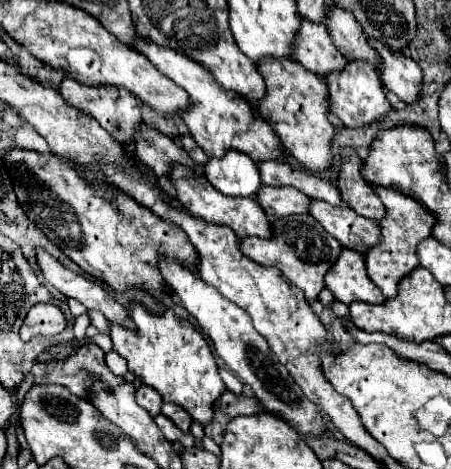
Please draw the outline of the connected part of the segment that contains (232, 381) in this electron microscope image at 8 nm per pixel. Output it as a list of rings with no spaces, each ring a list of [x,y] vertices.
[[[219,368],[219,374],[226,387],[236,395],[240,395],[243,389],[243,383],[230,371]]]

